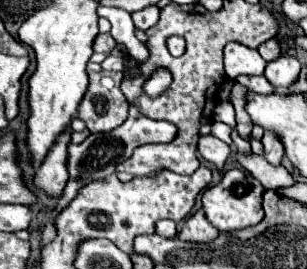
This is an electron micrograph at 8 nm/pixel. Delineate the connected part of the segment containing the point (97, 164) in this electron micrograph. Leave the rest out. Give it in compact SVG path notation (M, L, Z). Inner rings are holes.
M130 106L130 116L124 124L120 124L118 128L110 130L110 132L102 132L102 134L90 134L82 144L68 144L68 174L70 174L70 180L58 200L58 206L54 210L50 210L48 214L48 222L46 226L42 228L42 240L40 240L40 248L44 248L46 244L50 244L56 236L56 228L54 228L54 220L56 216L74 200L74 196L78 194L78 190L94 180L102 180L110 174L116 172L116 166L120 162L124 162L126 158L130 158L132 150L140 144L146 144L146 142L170 142L170 138L174 138L176 130L174 130L174 124L170 122L158 122L158 120L150 120L142 114L138 114L138 110L134 110L134 106Z

